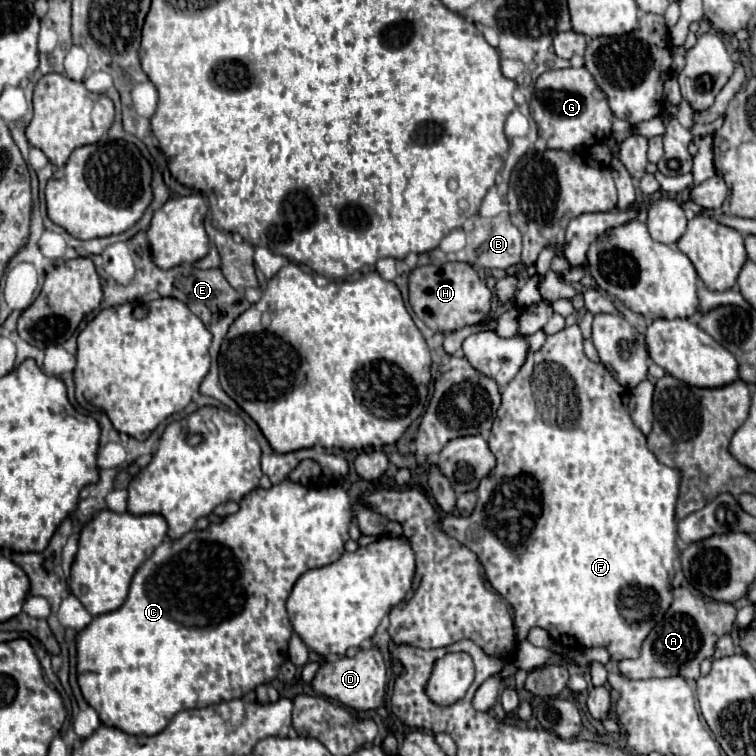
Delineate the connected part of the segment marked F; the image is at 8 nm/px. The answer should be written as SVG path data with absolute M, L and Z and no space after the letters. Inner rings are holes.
M578 324L566 326L564 330L556 332L554 336L546 338L546 344L528 356L520 372L512 378L512 382L502 388L502 404L498 408L494 426L490 430L488 446L492 454L496 456L494 470L480 480L478 486L478 502L474 512L468 518L456 518L456 516L440 516L440 528L456 538L460 544L476 552L480 564L488 572L490 586L514 608L514 626L516 626L516 638L522 642L526 640L526 634L534 626L542 626L554 642L560 642L560 638L572 636L576 642L584 648L590 646L604 646L608 648L610 656L616 660L622 658L636 658L640 652L642 640L650 634L654 628L658 616L664 616L664 612L672 604L672 572L674 572L674 560L678 558L676 548L676 522L674 522L674 506L680 492L680 472L676 468L664 466L646 446L646 436L636 428L636 424L630 418L628 412L628 390L622 388L614 376L600 364L586 358L582 350L582 332ZM498 568L506 570L506 578L498 578Z

